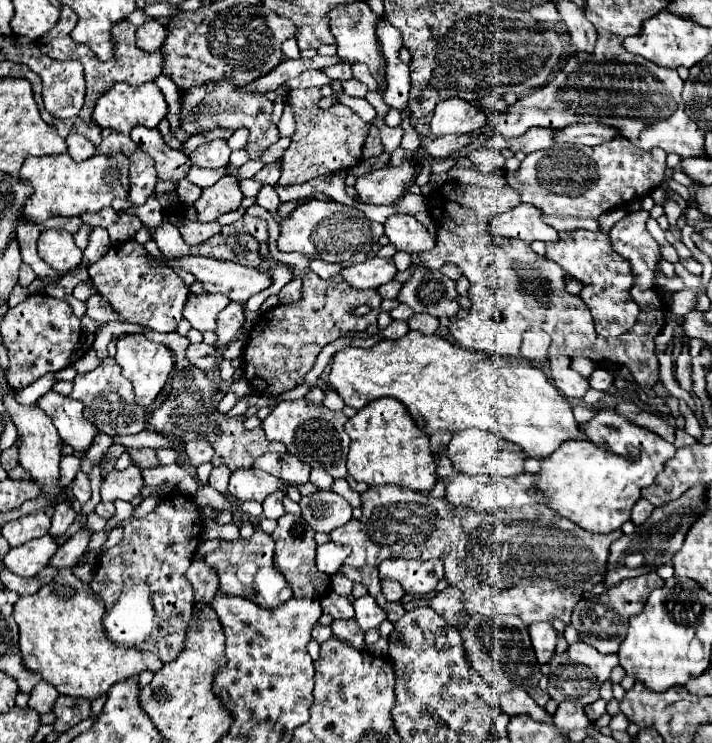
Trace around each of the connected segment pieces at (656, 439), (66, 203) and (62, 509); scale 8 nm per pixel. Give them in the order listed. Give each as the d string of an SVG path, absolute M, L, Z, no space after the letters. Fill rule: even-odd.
M613 409L597 411L597 415L589 423L581 425L581 429L585 431L585 439L565 441L557 451L553 451L549 457L541 459L541 469L533 475L535 481L533 481L533 489L529 491L529 495L537 503L547 505L549 509L567 517L569 521L573 521L575 525L579 525L585 531L609 533L609 531L619 529L629 519L631 507L641 497L641 489L649 487L655 481L655 477L663 471L665 461L673 457L675 447L671 443L667 443L665 439L661 439L659 435L619 417ZM603 443L607 443L611 447L611 453L607 453L603 449Z
M67 153L45 155L45 157L27 157L21 167L21 177L33 187L31 197L23 207L23 215L41 225L49 217L67 215L79 217L81 211L99 211L115 197L127 199L129 193L129 159L121 153L115 155L93 155L81 163L73 161Z
M59 503L53 511L53 517L51 517L51 529L49 529L49 535L65 535L65 531L73 525L77 517L77 511L69 505L69 503Z

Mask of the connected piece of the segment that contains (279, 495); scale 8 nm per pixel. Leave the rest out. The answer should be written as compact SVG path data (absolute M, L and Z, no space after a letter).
M287 489L283 491L275 491L275 495L269 495L265 501L263 501L263 515L267 519L279 519L281 515L285 515L285 509L283 509L283 497L287 495Z

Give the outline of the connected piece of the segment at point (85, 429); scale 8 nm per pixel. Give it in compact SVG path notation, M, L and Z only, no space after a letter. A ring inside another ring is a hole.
M55 391L45 393L37 405L53 419L65 445L71 445L75 451L87 451L99 431L83 417L83 407L75 399L63 397Z

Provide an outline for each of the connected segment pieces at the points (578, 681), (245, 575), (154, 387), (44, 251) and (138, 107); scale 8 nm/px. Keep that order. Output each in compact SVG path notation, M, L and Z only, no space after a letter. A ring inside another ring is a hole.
M573 643L567 649L567 661L569 667L563 669L563 655L553 655L549 661L551 673L549 673L549 683L547 683L547 693L553 701L561 703L565 699L581 703L581 705L589 705L595 703L599 699L599 687L603 681L609 679L611 669L617 665L617 655L601 655L595 647L589 647L587 643Z
M255 525L255 533L249 539L239 537L237 541L221 541L221 545L213 553L205 555L205 561L213 569L217 569L219 587L227 595L251 597L253 603L269 609L291 599L291 591L285 583L285 577L273 565L273 539L271 535L263 533L259 525Z
M137 333L137 335L127 335L123 339L119 339L117 343L117 355L115 355L117 365L121 367L121 373L125 379L129 379L133 383L133 393L135 393L135 401L143 407L149 407L155 397L161 393L163 385L167 383L171 371L173 371L173 355L167 347L161 347L155 341L149 341L145 335Z
M65 229L41 231L37 251L49 267L59 271L59 275L69 273L81 263L81 249L75 245L73 235Z
M117 83L105 95L101 95L93 111L93 119L97 121L99 127L111 127L121 133L131 133L135 125L155 129L159 121L165 119L165 115L167 115L167 103L161 89L155 83L145 83L139 87L133 87L129 83Z

